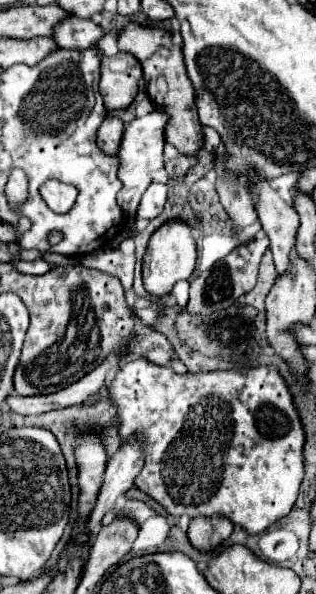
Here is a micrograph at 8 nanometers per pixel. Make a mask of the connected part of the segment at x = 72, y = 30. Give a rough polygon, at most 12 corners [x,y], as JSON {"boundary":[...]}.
{"boundary":[[62,19],[52,29],[64,49],[90,47],[104,35],[92,19]]}

